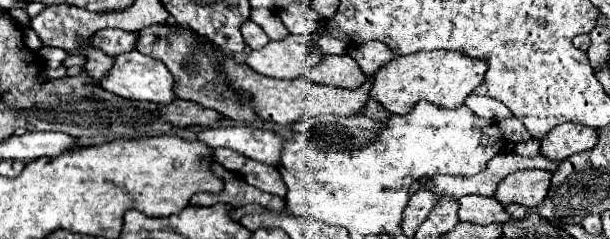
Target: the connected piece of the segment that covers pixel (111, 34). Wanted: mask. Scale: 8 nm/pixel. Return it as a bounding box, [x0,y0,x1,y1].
[91,28,137,56]

